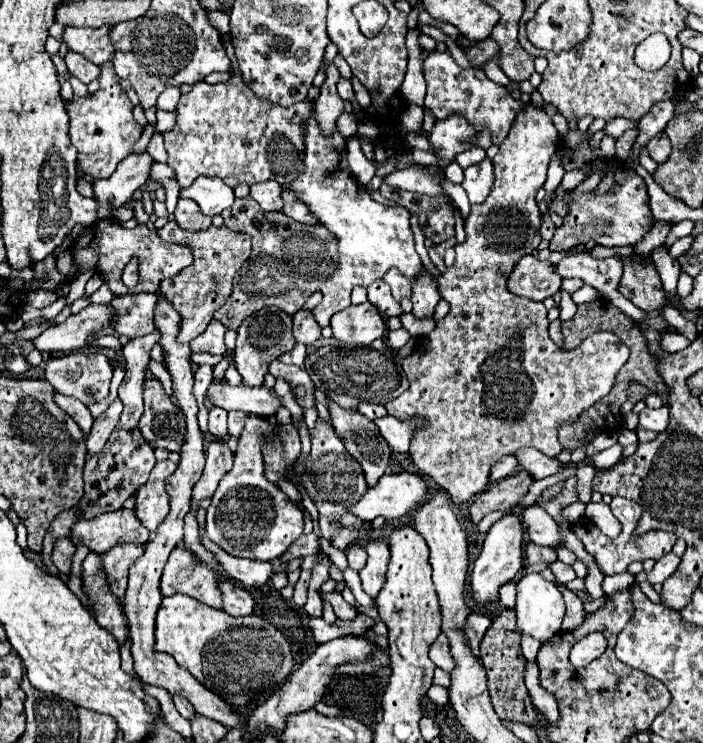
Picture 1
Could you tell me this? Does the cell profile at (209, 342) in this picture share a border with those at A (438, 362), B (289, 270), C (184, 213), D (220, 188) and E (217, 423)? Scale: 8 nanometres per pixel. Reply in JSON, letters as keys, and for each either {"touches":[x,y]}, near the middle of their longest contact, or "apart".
{"A":"apart","B":{"touches":[221,323]},"C":"apart","D":"apart","E":"apart"}

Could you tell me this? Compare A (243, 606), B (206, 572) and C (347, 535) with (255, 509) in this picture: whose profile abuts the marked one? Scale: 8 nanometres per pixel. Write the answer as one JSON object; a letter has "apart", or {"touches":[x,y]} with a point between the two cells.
{"A":"apart","B":"apart","C":"apart"}

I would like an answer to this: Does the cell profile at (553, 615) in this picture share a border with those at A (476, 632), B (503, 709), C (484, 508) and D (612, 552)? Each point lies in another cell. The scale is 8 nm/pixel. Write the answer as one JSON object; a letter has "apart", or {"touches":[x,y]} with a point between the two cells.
{"A":"apart","B":{"touches":[516,623]},"C":"apart","D":"apart"}

